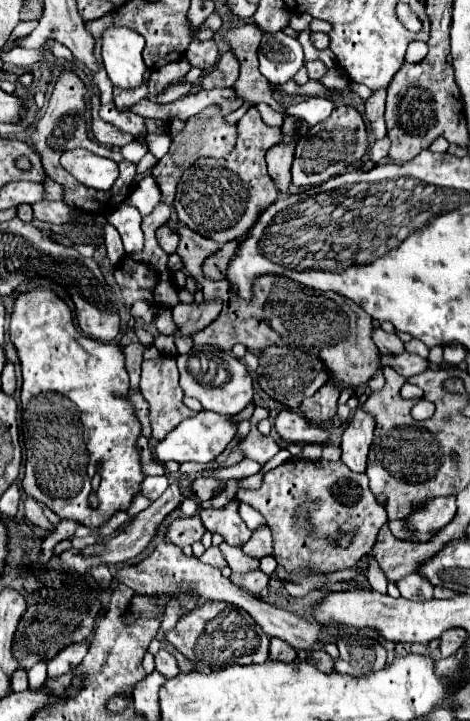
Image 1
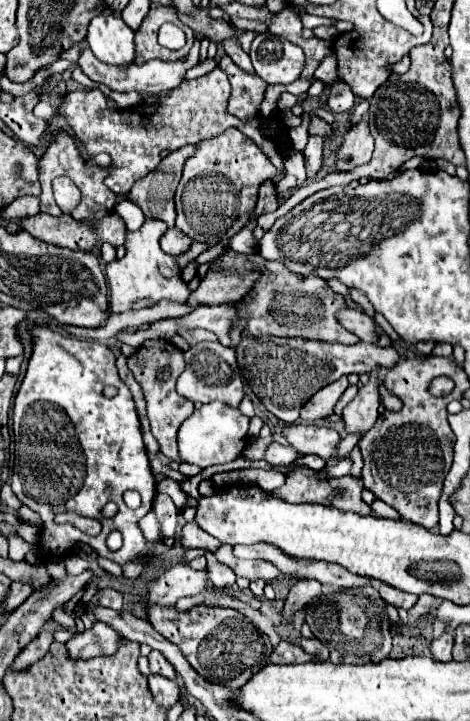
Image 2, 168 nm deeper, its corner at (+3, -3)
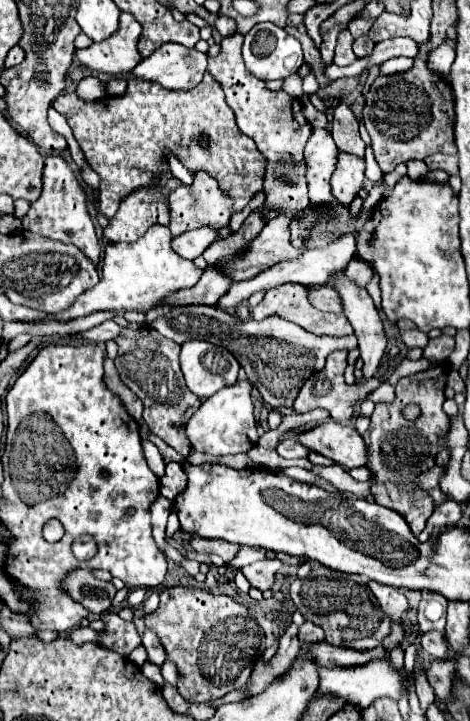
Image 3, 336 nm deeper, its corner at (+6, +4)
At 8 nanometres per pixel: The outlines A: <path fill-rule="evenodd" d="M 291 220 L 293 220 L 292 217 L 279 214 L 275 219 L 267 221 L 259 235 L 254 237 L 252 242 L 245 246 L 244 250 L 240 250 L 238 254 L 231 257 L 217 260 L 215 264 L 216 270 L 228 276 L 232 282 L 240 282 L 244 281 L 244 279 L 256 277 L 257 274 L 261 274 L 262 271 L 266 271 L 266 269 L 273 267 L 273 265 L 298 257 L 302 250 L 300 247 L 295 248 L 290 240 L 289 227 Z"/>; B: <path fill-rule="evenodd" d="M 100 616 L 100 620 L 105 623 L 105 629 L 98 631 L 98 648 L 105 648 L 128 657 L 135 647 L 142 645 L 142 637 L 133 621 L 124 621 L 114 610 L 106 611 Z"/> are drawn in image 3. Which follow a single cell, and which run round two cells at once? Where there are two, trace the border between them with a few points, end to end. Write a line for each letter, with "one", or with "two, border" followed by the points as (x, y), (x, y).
A: one
B: one

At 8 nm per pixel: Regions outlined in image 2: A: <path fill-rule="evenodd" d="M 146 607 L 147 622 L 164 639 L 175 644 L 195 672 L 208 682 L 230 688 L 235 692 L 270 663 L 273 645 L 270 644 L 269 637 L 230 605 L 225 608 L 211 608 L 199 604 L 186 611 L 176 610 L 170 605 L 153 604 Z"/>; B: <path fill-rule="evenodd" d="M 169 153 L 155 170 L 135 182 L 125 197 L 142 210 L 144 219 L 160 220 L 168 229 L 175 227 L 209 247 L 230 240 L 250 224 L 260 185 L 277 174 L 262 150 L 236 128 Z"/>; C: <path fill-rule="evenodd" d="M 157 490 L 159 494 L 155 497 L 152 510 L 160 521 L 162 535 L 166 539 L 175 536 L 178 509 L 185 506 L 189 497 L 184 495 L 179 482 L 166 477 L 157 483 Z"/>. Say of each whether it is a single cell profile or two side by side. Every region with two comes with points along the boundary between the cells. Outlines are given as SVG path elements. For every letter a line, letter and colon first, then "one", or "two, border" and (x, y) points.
A: one
B: two, border (195, 145), (192, 153), (183, 162), (181, 174), (174, 191), (175, 226)
C: two, border (159, 493), (165, 493), (178, 508)

